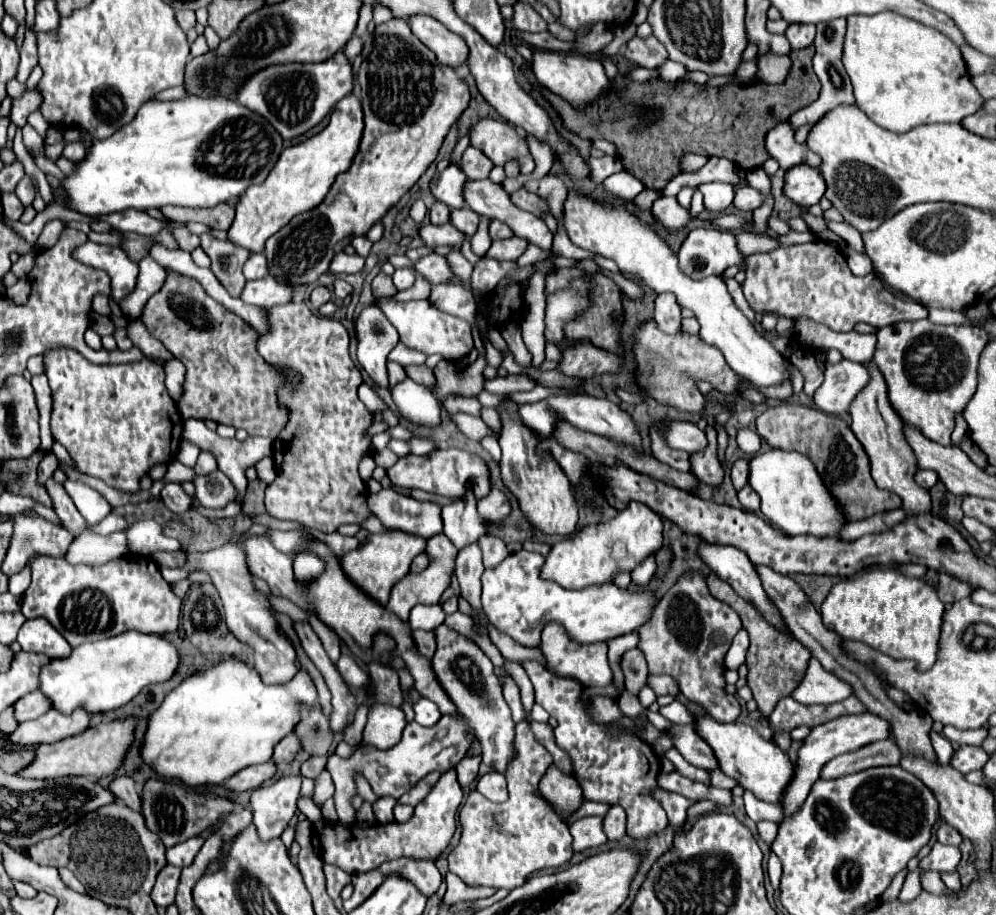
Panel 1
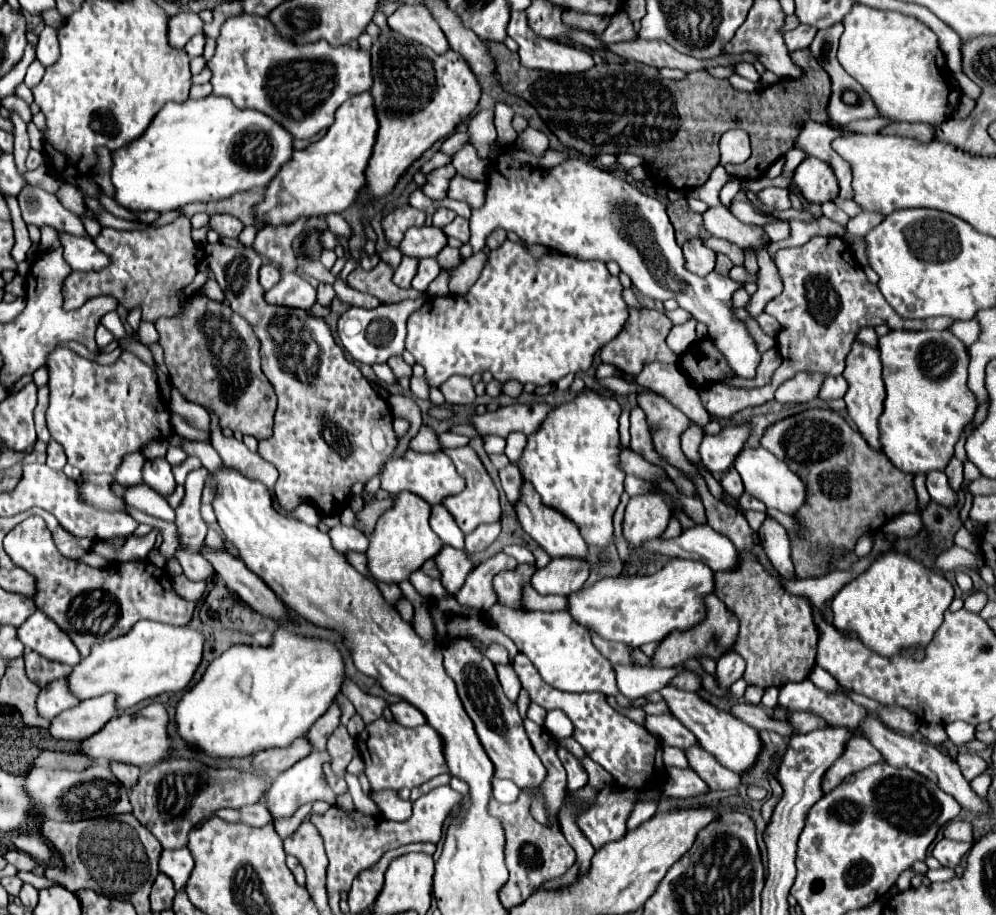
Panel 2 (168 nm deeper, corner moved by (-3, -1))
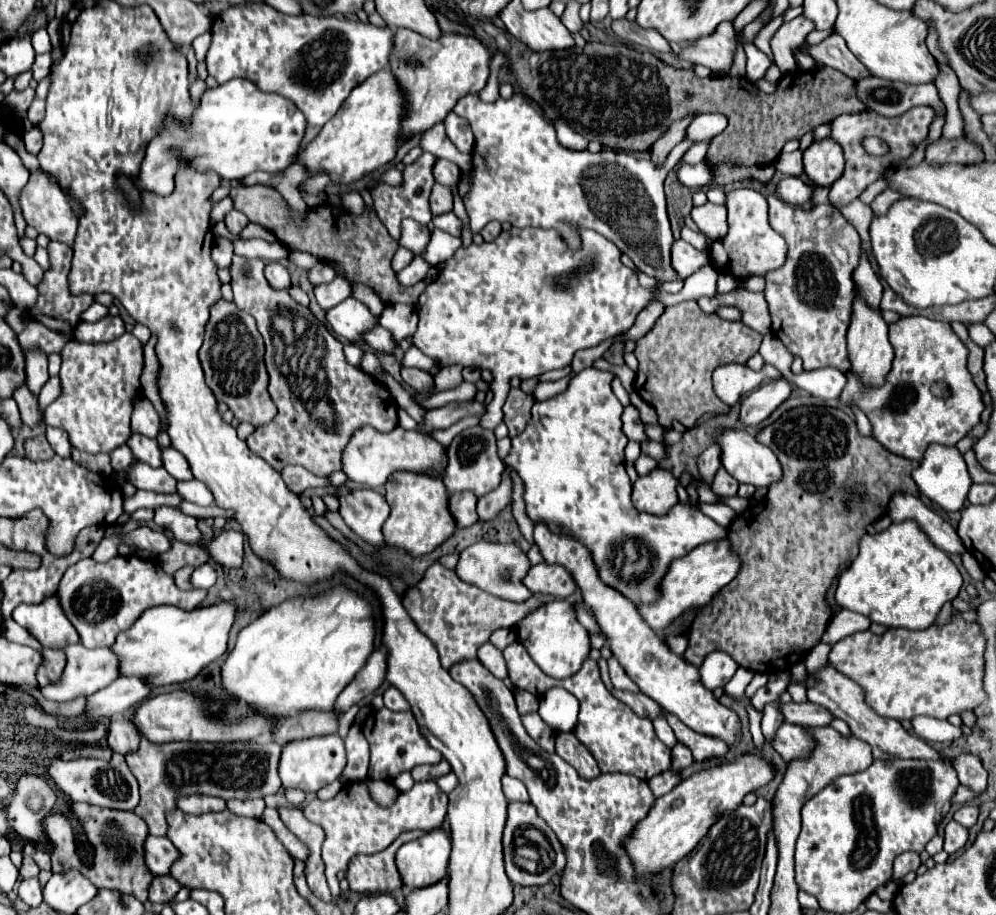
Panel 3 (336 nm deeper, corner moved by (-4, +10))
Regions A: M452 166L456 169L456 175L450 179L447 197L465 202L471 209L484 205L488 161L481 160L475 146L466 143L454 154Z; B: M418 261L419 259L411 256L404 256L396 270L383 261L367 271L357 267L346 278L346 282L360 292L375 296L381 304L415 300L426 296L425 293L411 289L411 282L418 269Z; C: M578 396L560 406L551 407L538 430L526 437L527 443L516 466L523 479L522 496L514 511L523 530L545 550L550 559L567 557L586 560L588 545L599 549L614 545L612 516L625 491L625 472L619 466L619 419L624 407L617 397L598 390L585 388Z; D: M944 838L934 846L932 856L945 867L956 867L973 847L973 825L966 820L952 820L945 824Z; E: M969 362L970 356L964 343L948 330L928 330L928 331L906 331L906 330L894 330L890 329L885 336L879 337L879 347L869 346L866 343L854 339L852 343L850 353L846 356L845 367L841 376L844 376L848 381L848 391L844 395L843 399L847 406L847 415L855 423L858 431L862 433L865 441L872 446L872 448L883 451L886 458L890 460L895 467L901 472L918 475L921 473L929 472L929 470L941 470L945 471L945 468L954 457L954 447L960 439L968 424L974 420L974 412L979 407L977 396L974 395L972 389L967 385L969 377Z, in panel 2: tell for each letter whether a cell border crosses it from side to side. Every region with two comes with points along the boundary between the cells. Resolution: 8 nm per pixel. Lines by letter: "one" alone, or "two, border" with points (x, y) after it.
A: two, border (456, 173), (470, 179), (484, 181)
B: two, border (395, 270), (392, 274), (392, 280), (400, 287), (410, 289)
C: two, border (525, 481), (531, 485), (543, 503), (553, 507), (572, 522), (587, 545)
D: two, border (944, 837), (958, 840), (972, 843)
E: two, border (879, 347), (882, 380), (885, 388), (883, 408), (877, 421), (881, 449)

